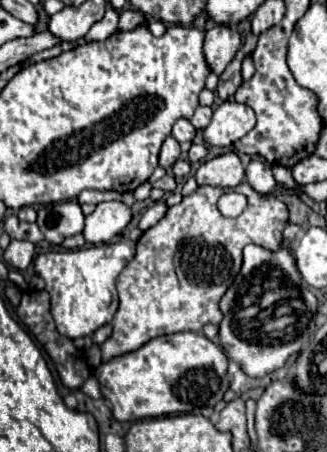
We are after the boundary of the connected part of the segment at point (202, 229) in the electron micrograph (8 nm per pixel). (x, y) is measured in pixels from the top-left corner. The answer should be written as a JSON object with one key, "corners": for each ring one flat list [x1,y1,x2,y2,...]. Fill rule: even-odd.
{"corners":[[243,182,235,188,235,192,247,196,247,208,237,218,225,218,217,208,217,200,225,192,231,192,231,190,215,188,215,186,199,186,193,194,185,196,181,204,171,206,167,210,167,214,153,228,143,232,141,240,137,242,135,258,123,268,121,276,117,278,119,308,113,318,113,334,109,340,105,340,101,344,103,362,109,362,123,354,129,354,129,352,141,348,143,344,147,344,149,340,163,336,163,334,175,334,175,332,183,332,183,330,201,332,203,326,209,322,219,324,223,320,219,302,241,270,243,248,247,244,259,244,261,248,265,248,269,252,279,250,281,232,287,226,287,206,275,196,265,198,265,196,257,194,247,182]]}

